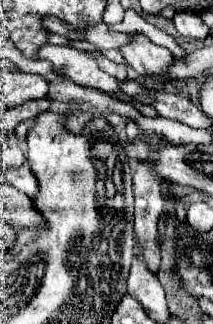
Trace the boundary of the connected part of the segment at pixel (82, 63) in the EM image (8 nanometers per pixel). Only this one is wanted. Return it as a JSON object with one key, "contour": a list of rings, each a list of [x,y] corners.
{"contour":[[[42,45],[36,55],[38,59],[50,61],[54,69],[66,71],[66,77],[70,77],[74,83],[82,87],[96,87],[106,93],[124,93],[122,81],[100,71],[94,59],[86,55],[86,51],[78,51],[62,45]]]}

